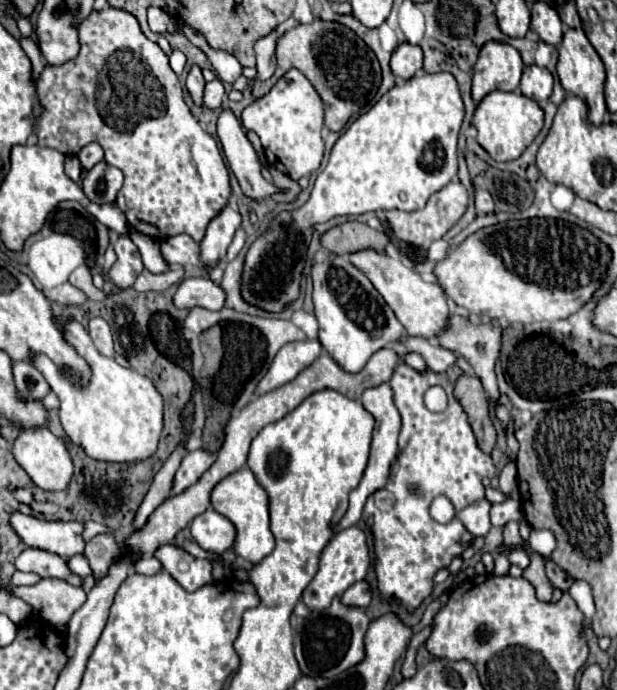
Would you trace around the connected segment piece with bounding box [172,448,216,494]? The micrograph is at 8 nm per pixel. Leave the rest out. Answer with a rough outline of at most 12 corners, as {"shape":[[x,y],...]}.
{"shape":[[204,448],[188,452],[176,476],[178,494],[196,484],[216,456]]}

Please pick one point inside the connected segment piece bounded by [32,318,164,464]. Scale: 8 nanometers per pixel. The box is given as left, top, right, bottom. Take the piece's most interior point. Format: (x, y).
(118, 416)

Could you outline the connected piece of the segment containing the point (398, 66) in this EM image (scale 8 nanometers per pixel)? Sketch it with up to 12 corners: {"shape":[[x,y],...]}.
{"shape":[[398,44],[390,68],[412,78],[422,68],[422,48]]}

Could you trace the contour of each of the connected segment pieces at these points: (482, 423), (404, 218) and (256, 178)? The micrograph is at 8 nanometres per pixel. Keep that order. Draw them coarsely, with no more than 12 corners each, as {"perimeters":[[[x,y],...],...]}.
{"perimeters":[[[462,374],[454,396],[468,414],[478,446],[490,454],[496,428],[480,378]],[[454,180],[426,208],[388,210],[398,240],[428,248],[464,214],[468,194]],[[232,110],[218,118],[218,138],[242,192],[266,200],[258,156]]]}

